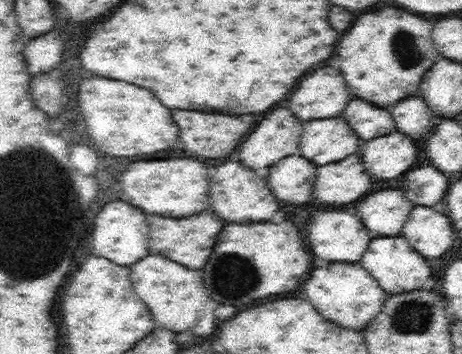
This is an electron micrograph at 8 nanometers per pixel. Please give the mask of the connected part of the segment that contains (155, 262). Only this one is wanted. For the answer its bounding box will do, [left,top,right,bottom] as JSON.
[130,253,219,335]

